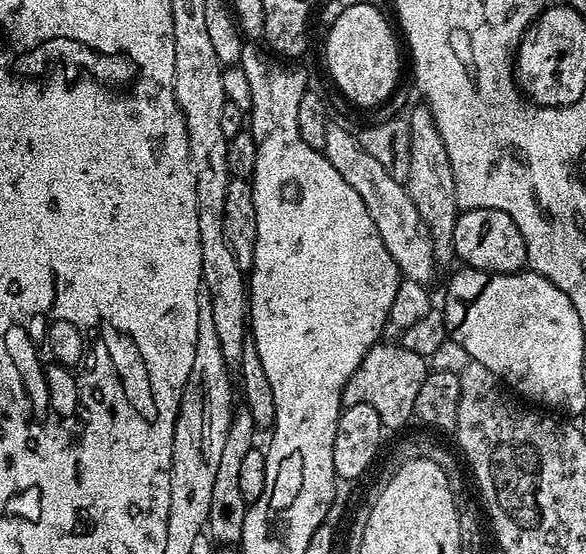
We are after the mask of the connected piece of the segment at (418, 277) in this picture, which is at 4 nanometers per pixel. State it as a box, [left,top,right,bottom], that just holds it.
[323,127,438,286]

